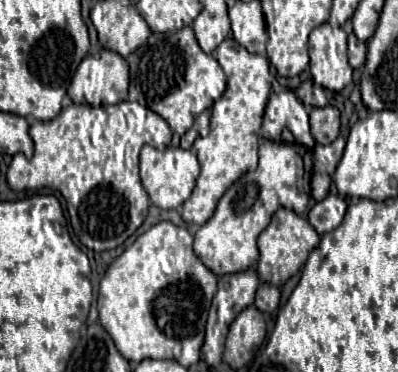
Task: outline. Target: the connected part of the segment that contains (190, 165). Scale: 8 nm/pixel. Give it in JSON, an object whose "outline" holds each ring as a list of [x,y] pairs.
{"outline":[[[143,146],[141,158],[139,158],[139,168],[141,168],[143,188],[147,190],[151,202],[161,210],[179,208],[191,196],[191,190],[199,176],[199,164],[197,164],[195,152],[183,150],[183,148],[171,148],[171,146],[165,150],[157,150],[153,146]]]}

